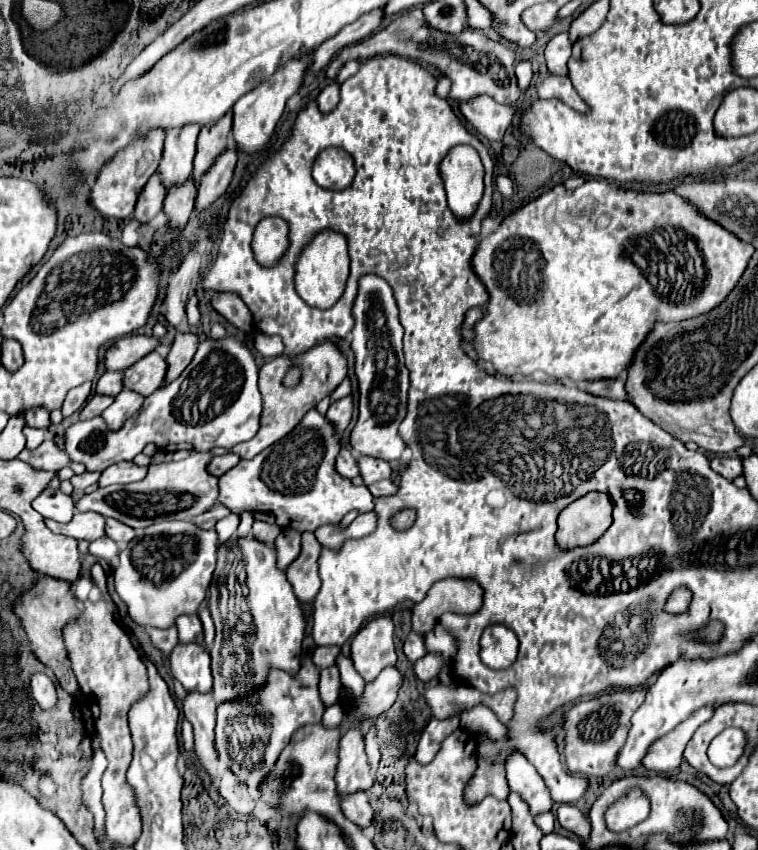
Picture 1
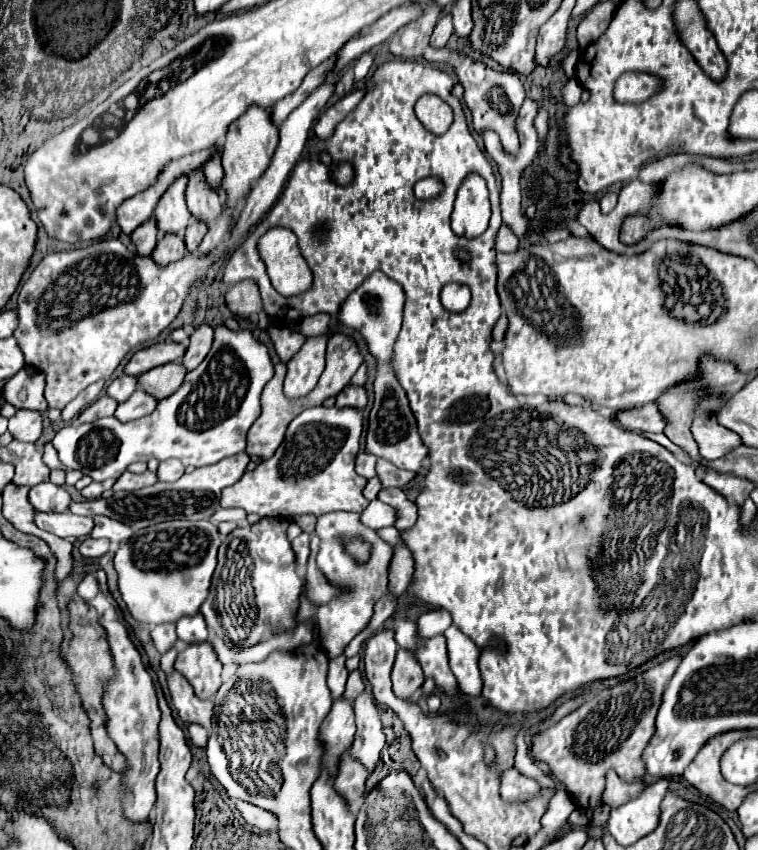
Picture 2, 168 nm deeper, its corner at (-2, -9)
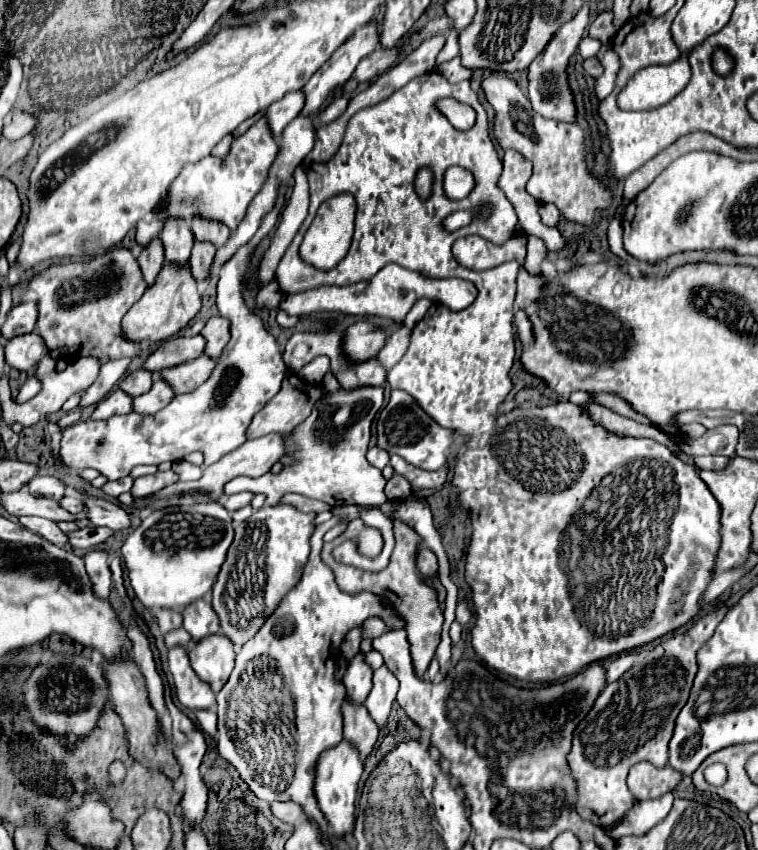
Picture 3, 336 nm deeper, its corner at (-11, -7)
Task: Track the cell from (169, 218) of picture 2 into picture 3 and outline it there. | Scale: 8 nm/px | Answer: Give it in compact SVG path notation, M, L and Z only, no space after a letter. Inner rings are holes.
M168 218L162 230L162 242L166 260L176 264L186 264L190 258L190 250L194 244L194 234L188 222L176 222L176 218Z

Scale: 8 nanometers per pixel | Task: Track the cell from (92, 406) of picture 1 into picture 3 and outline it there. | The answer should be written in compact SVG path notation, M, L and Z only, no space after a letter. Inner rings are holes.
M116 388L108 398L104 398L96 406L92 418L104 420L104 418L110 418L114 414L128 414L128 412L132 412L132 398L126 392L122 392L120 388Z

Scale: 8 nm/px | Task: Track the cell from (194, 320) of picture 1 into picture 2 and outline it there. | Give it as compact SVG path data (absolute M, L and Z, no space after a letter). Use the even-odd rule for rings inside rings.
M215 156L213 160L207 160L203 166L203 174L207 176L207 182L211 184L219 184L219 180L223 178L223 168L221 168L221 158Z

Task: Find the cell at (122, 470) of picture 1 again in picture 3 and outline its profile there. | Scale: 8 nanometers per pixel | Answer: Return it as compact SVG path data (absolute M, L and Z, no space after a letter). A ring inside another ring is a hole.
M168 470L168 472L156 472L156 474L152 474L152 476L142 476L142 478L136 478L134 480L134 486L132 486L132 496L134 498L140 498L140 496L150 496L150 494L154 494L154 492L158 492L158 490L162 490L164 486L168 486L168 484L174 484L178 480L178 476L172 472L172 470Z

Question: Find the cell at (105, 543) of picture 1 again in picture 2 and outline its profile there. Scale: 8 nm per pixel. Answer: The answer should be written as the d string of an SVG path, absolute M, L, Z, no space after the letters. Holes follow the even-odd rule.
M87 536L79 542L79 552L87 558L101 558L109 552L109 540L103 540L103 538L95 540L95 538Z

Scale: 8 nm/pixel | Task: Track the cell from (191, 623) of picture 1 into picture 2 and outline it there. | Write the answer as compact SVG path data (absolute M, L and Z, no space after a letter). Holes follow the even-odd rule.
M201 614L195 616L181 616L177 620L177 636L185 644L199 644L207 640L207 626Z

